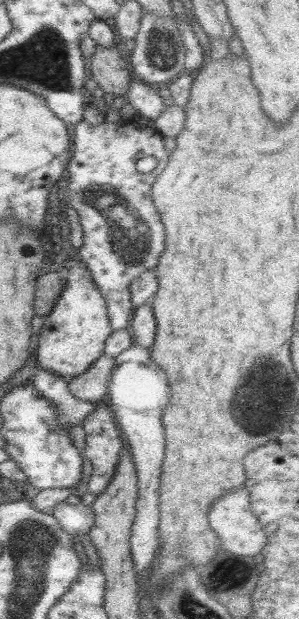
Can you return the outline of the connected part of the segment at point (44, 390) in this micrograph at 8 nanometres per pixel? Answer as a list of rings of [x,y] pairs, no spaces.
[[[39,368],[31,385],[55,407],[58,413],[58,424],[68,430],[73,425],[79,425],[87,414],[95,411],[96,405],[91,402],[81,402],[68,389],[68,381]]]

